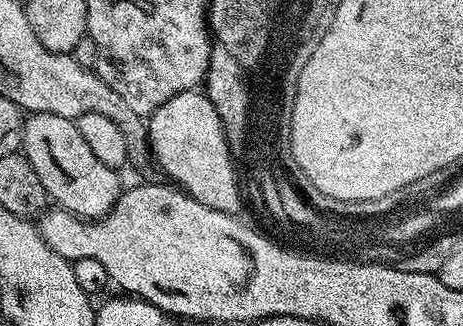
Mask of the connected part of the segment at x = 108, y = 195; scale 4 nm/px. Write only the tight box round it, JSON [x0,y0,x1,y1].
[20,113,122,221]

